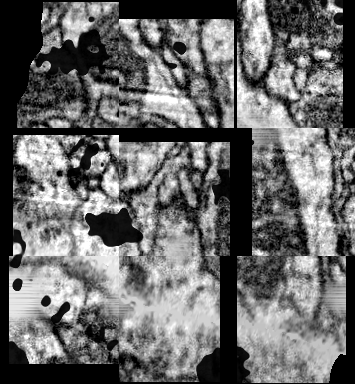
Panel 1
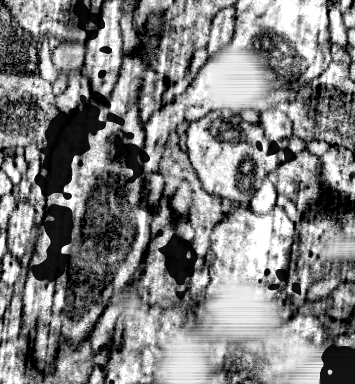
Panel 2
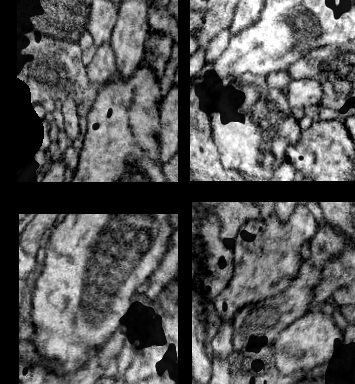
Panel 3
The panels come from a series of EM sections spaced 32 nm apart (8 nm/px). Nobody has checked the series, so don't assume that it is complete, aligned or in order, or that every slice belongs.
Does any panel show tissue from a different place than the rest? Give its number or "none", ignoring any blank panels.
none

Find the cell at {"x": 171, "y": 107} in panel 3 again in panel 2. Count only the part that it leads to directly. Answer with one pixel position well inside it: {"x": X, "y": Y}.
{"x": 282, "y": 40}

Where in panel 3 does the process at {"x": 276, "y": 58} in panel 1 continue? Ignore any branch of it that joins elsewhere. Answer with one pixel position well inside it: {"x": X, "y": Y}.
{"x": 105, "y": 65}

